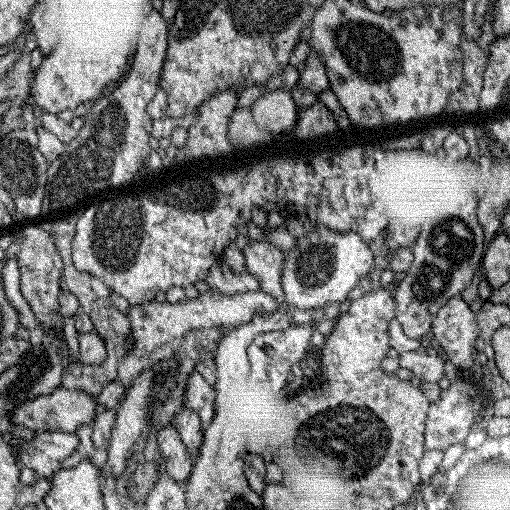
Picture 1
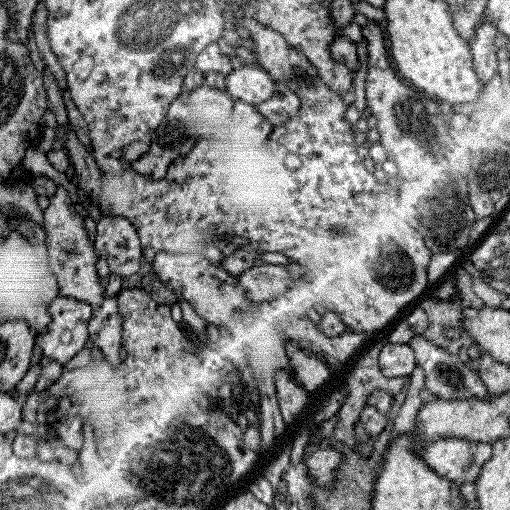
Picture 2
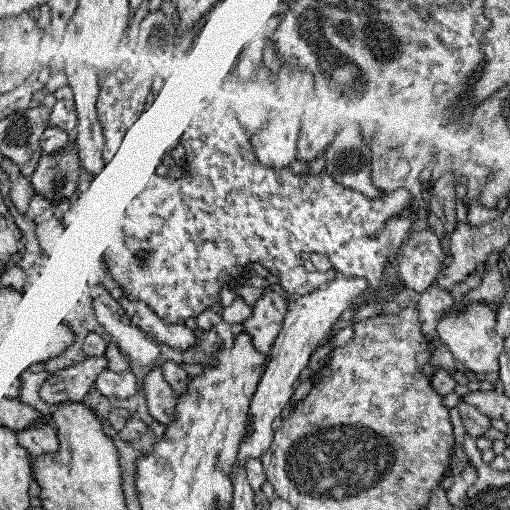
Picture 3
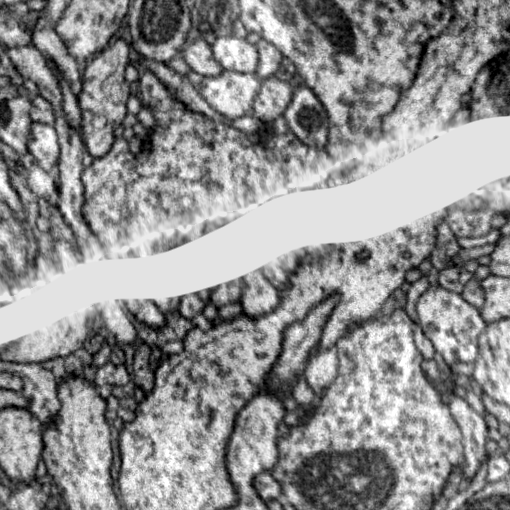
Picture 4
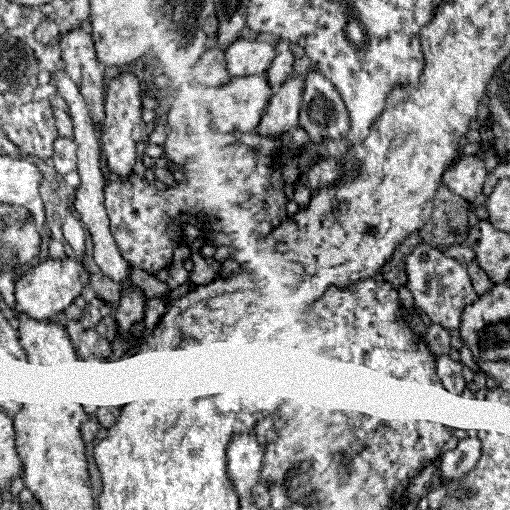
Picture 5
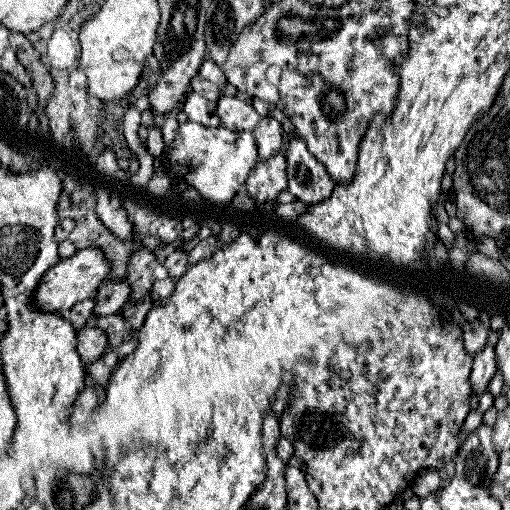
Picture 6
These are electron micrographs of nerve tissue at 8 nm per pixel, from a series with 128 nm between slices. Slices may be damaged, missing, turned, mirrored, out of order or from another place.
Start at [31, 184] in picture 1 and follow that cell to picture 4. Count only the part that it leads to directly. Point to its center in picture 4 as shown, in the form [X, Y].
[8, 121]

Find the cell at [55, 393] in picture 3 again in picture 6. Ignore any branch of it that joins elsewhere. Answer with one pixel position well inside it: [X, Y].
[111, 299]

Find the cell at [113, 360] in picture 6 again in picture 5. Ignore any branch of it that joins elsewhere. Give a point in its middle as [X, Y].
[108, 414]

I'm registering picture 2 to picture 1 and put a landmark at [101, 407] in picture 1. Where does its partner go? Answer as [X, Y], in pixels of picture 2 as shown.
[380, 413]

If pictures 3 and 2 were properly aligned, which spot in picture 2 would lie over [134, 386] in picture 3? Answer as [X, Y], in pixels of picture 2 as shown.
[377, 361]

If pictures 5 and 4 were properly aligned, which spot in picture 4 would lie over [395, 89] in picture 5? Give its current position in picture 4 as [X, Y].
[380, 96]

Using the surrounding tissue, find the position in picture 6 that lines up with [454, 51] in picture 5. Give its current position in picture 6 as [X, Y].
[435, 93]

